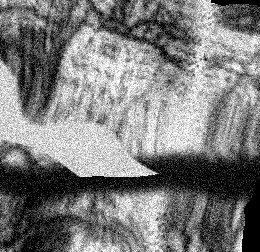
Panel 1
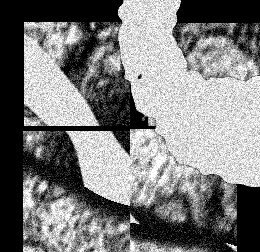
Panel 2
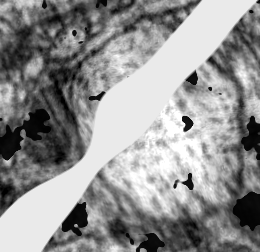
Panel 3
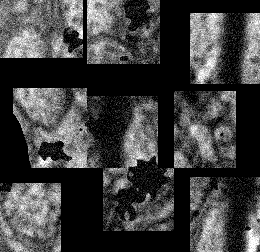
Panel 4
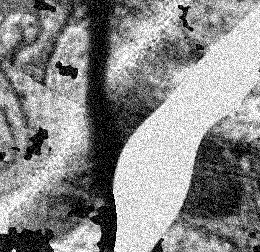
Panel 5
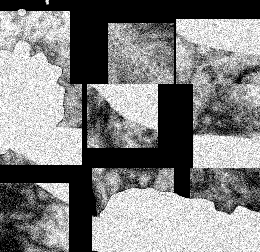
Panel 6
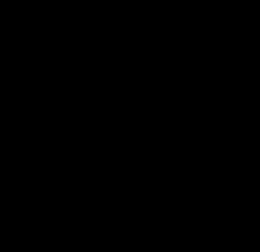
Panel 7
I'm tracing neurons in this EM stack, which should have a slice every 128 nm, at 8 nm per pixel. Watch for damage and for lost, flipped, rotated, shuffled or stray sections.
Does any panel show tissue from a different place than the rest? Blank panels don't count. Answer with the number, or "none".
none

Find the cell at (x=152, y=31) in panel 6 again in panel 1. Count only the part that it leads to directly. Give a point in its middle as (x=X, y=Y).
(x=172, y=46)

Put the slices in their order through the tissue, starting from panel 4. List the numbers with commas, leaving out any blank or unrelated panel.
4, 1, 6, 3, 2, 5

